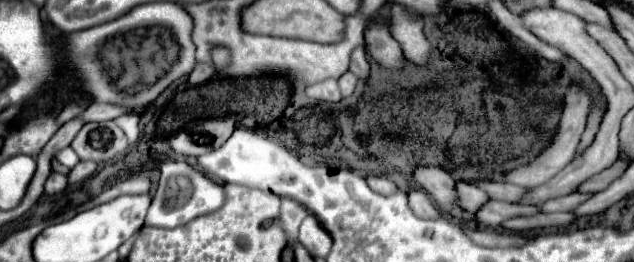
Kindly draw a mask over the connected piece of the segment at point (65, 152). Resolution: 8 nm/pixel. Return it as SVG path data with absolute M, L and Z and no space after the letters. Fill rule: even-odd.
M64 147L64 149L60 149L56 155L54 155L54 159L56 161L60 161L64 167L68 167L68 169L72 169L80 159L78 159L78 155L72 151L72 147Z

